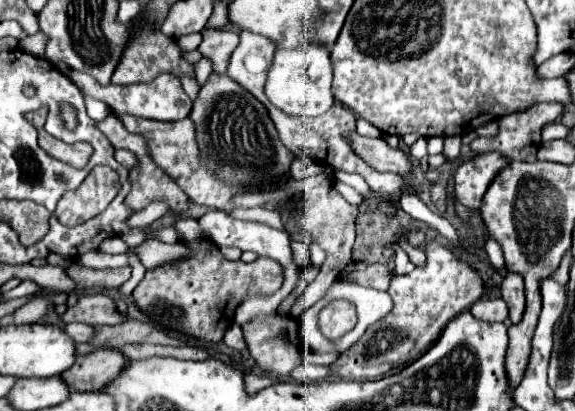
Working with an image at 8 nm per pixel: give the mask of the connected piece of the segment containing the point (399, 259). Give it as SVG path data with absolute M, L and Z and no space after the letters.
M387 242L385 246L391 248L391 250L395 252L395 270L393 270L393 272L403 272L403 270L411 272L411 270L415 270L415 264L409 260L407 252L405 252L399 244L395 244L395 242Z

